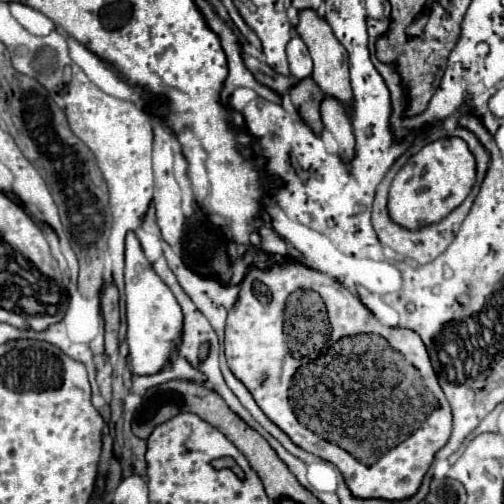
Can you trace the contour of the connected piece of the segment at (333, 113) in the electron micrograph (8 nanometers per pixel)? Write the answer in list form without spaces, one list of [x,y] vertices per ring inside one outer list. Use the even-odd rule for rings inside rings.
[[[325,97],[321,101],[321,119],[323,119],[323,127],[331,131],[339,143],[339,157],[345,163],[349,163],[353,159],[355,137],[353,137],[351,119],[349,119],[345,103],[337,101],[335,97]]]

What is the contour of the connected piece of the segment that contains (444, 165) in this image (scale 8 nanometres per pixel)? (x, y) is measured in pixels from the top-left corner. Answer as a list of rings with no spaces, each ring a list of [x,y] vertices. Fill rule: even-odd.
[[[439,139],[427,143],[417,155],[413,155],[405,167],[397,173],[389,189],[389,217],[393,223],[413,231],[425,225],[433,225],[447,217],[457,205],[465,201],[475,183],[475,157],[469,153],[463,139]]]

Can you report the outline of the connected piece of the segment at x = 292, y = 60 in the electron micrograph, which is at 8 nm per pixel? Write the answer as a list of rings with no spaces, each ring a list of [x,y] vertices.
[[[295,35],[295,37],[287,43],[287,59],[289,59],[291,75],[293,75],[295,79],[301,79],[301,77],[309,77],[309,75],[311,75],[313,63],[311,63],[309,51],[305,49],[305,43],[301,41],[301,37]]]

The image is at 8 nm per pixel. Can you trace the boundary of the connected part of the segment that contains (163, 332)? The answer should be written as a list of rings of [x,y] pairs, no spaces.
[[[129,231],[125,237],[125,295],[127,295],[127,343],[129,363],[133,373],[151,375],[163,369],[171,355],[171,345],[181,337],[181,307],[177,305],[169,287],[153,273],[139,237]]]

